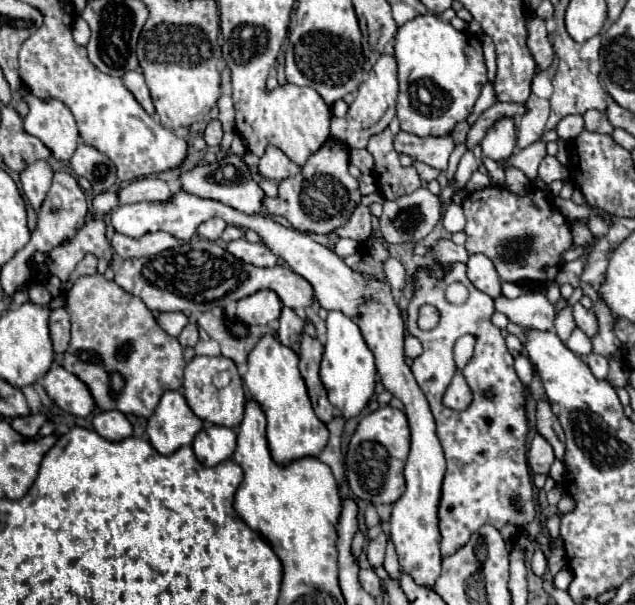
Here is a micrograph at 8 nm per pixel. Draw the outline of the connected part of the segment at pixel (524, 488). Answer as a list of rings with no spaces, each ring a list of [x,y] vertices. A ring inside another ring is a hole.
[[[455,263],[453,269],[447,275],[443,275],[441,279],[433,279],[425,269],[419,269],[415,277],[417,277],[417,289],[415,289],[415,295],[409,305],[407,327],[409,327],[409,335],[413,335],[421,341],[423,355],[413,361],[411,371],[429,401],[429,407],[431,407],[435,423],[437,423],[437,437],[443,445],[445,459],[447,459],[447,473],[445,473],[443,495],[441,495],[441,505],[439,505],[439,529],[441,529],[441,537],[443,537],[441,553],[443,553],[443,557],[447,557],[447,555],[453,555],[457,549],[461,549],[469,541],[469,537],[485,523],[495,525],[497,529],[501,529],[505,523],[513,523],[513,525],[521,527],[521,525],[529,525],[531,519],[535,517],[533,483],[531,483],[531,475],[529,475],[529,467],[527,467],[527,445],[525,445],[527,435],[529,435],[529,425],[527,425],[527,415],[525,415],[525,389],[513,369],[513,357],[505,347],[505,339],[503,339],[501,331],[491,323],[491,315],[495,313],[493,299],[473,287],[473,283],[465,275],[465,265]],[[451,283],[463,283],[469,289],[469,299],[463,305],[453,305],[445,299],[445,289]],[[423,305],[433,305],[441,317],[439,323],[431,331],[423,331],[417,325],[419,309]],[[467,333],[471,333],[475,337],[475,351],[473,351],[471,361],[463,369],[463,377],[473,393],[473,401],[465,411],[455,411],[455,409],[449,409],[443,405],[443,395],[445,395],[453,375],[457,373],[457,365],[453,361],[453,345],[461,335],[467,335]],[[485,391],[491,391],[493,399],[489,399],[485,395]],[[513,495],[517,495],[523,505],[521,513],[515,511],[515,507],[513,507],[513,501],[511,501]]]

